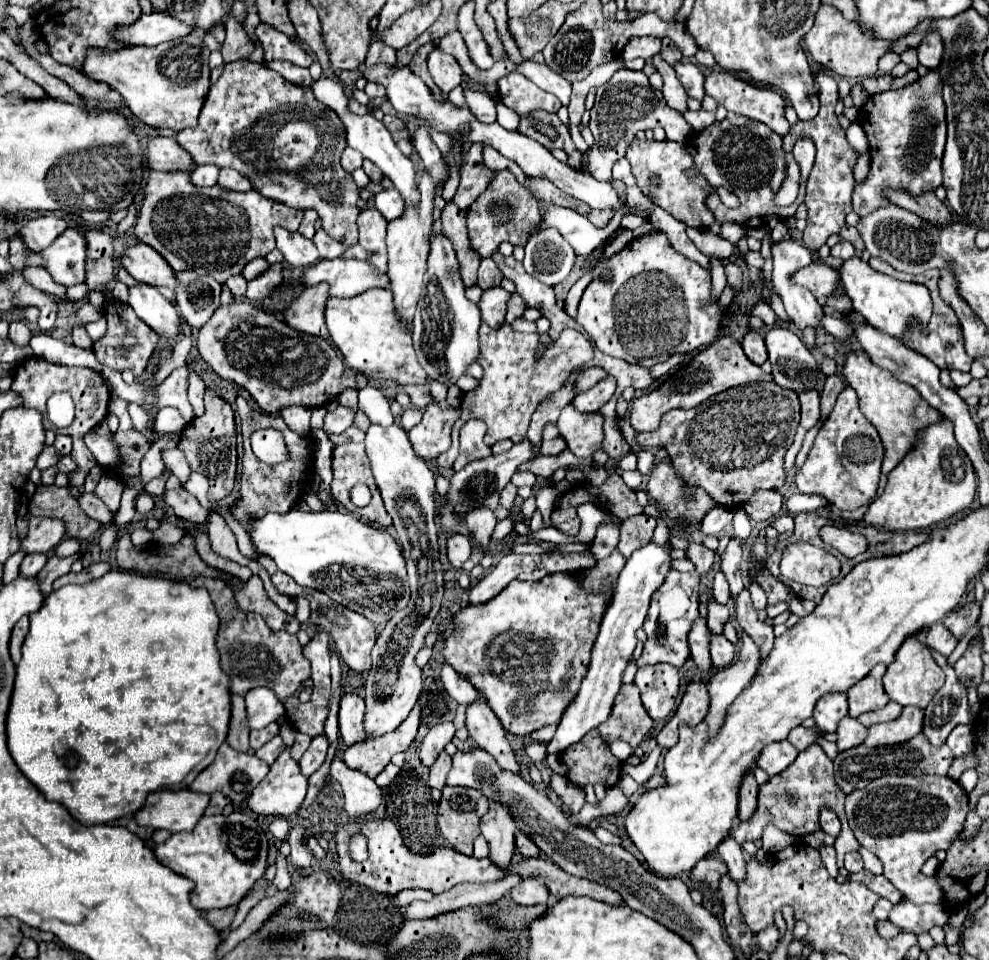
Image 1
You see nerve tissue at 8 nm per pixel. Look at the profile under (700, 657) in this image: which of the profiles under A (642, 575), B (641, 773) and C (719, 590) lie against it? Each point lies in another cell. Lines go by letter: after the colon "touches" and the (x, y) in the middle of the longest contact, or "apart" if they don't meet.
A: apart
B: apart
C: apart

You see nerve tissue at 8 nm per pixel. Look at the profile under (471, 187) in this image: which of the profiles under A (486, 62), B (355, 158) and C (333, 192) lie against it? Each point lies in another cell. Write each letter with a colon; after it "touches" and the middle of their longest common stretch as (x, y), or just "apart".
A: apart
B: apart
C: apart

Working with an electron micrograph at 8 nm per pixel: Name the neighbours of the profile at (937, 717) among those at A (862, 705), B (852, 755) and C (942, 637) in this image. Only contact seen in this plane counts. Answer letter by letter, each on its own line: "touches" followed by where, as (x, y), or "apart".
A: apart
B: touches (930, 743)
C: touches (939, 654)

